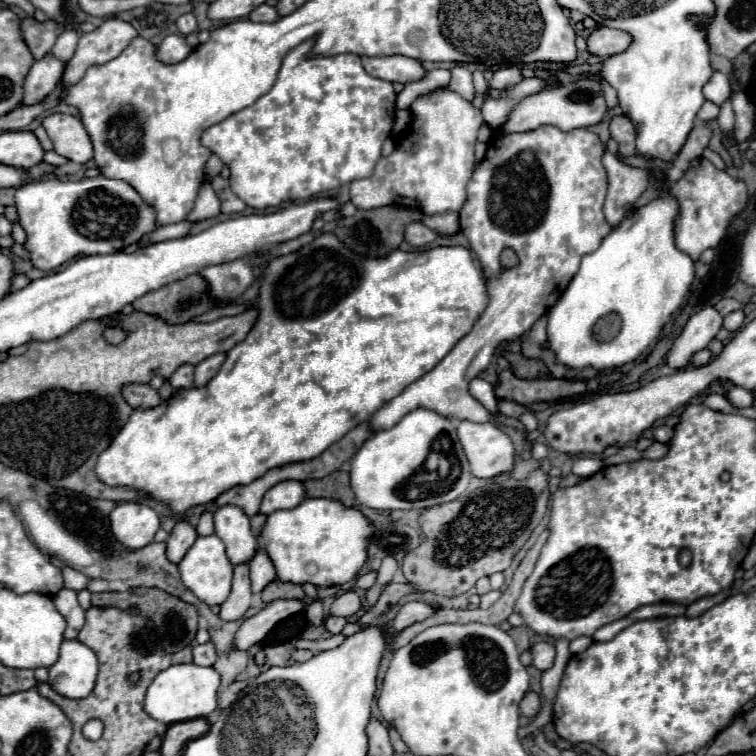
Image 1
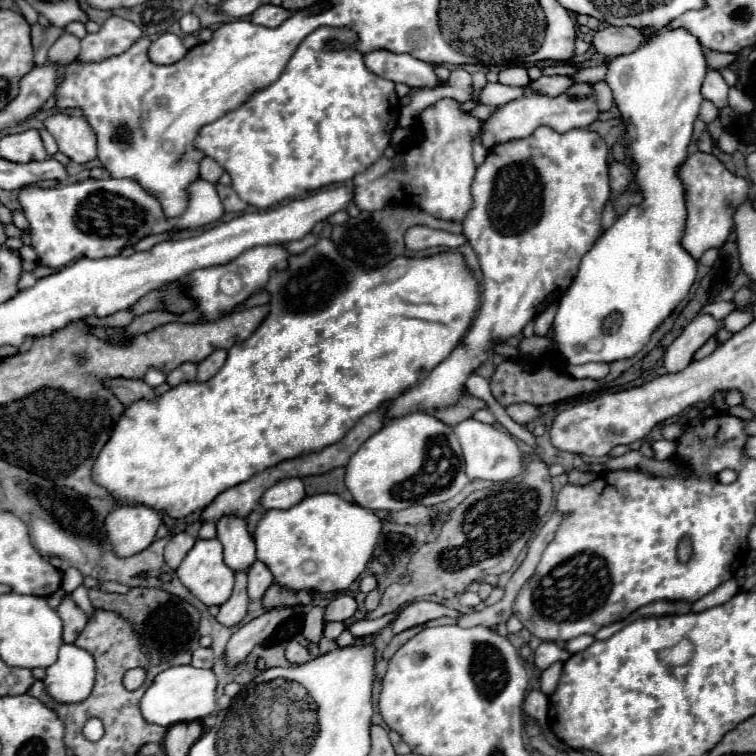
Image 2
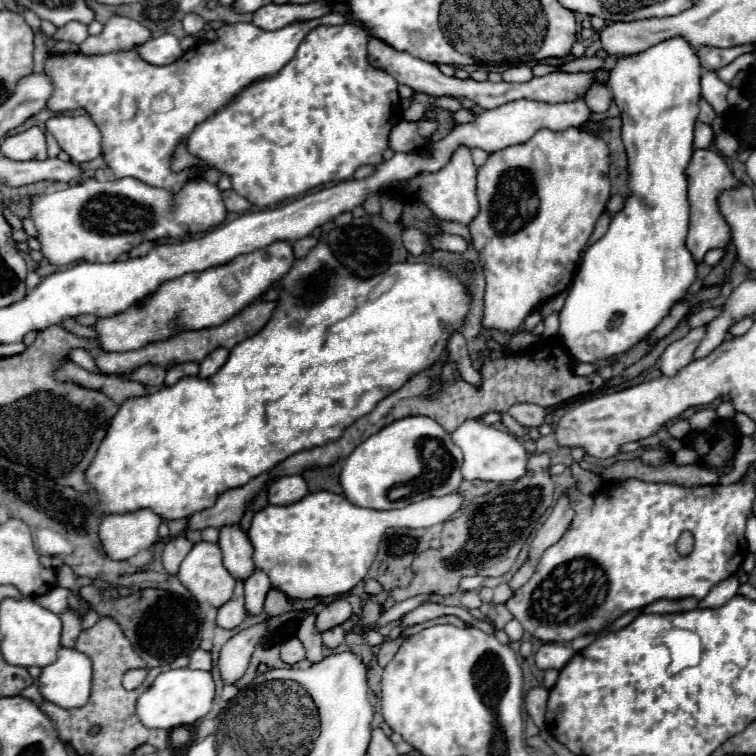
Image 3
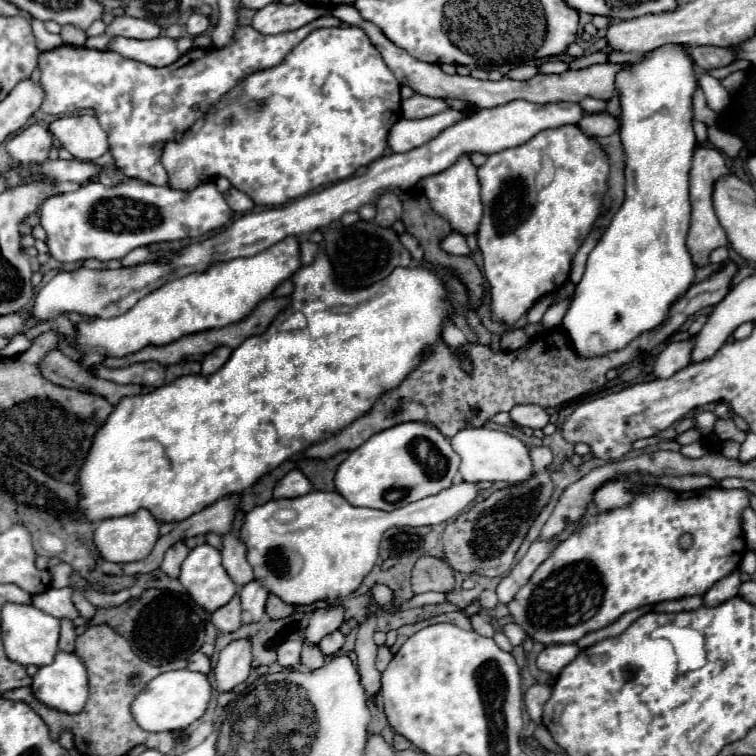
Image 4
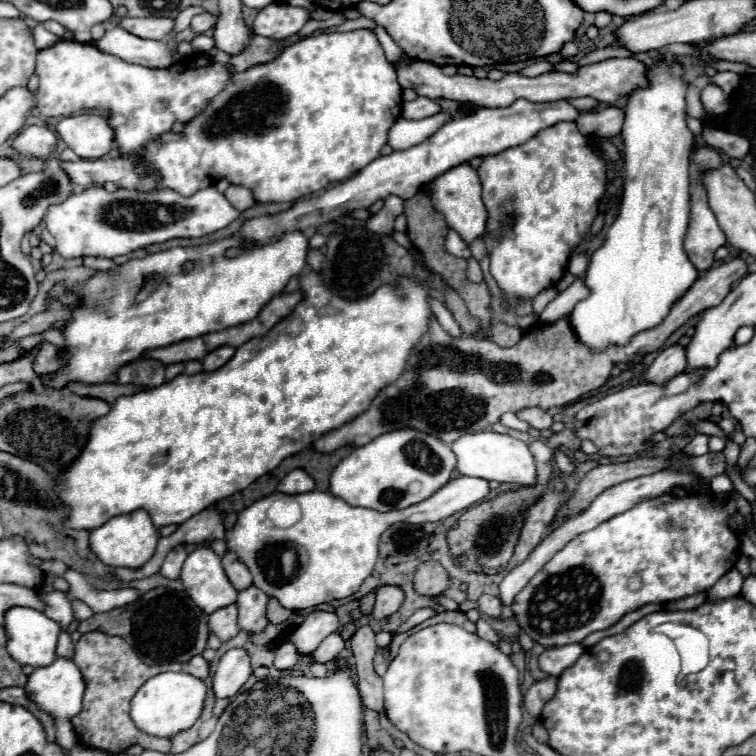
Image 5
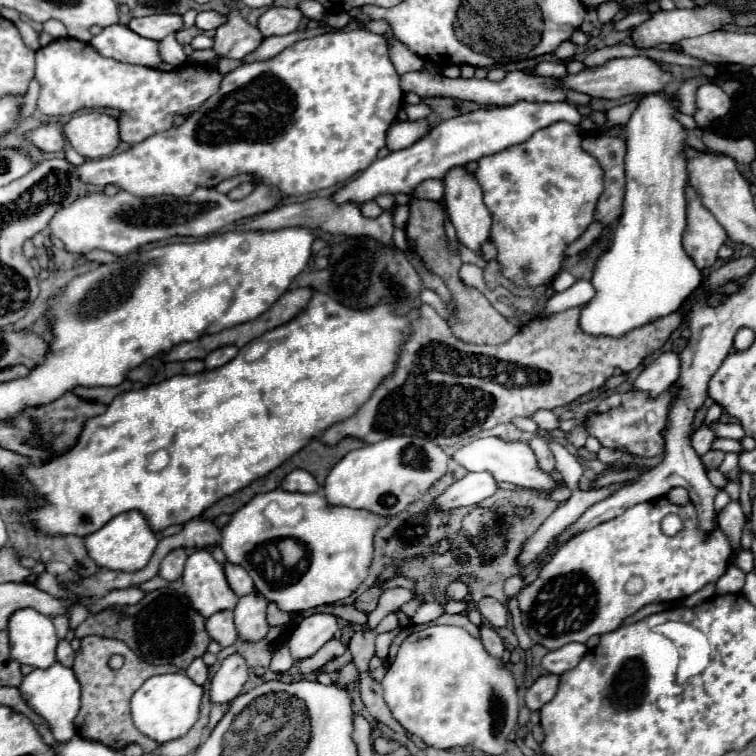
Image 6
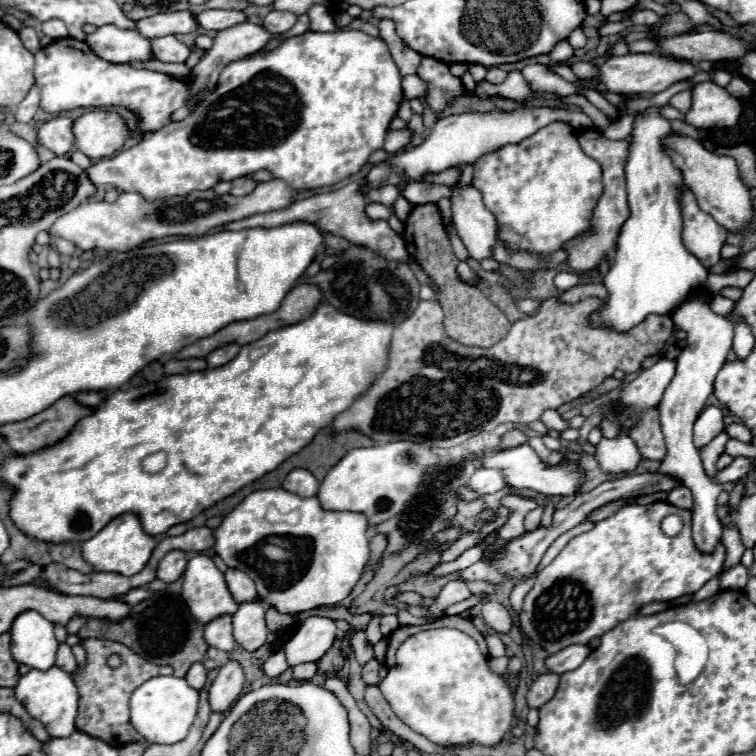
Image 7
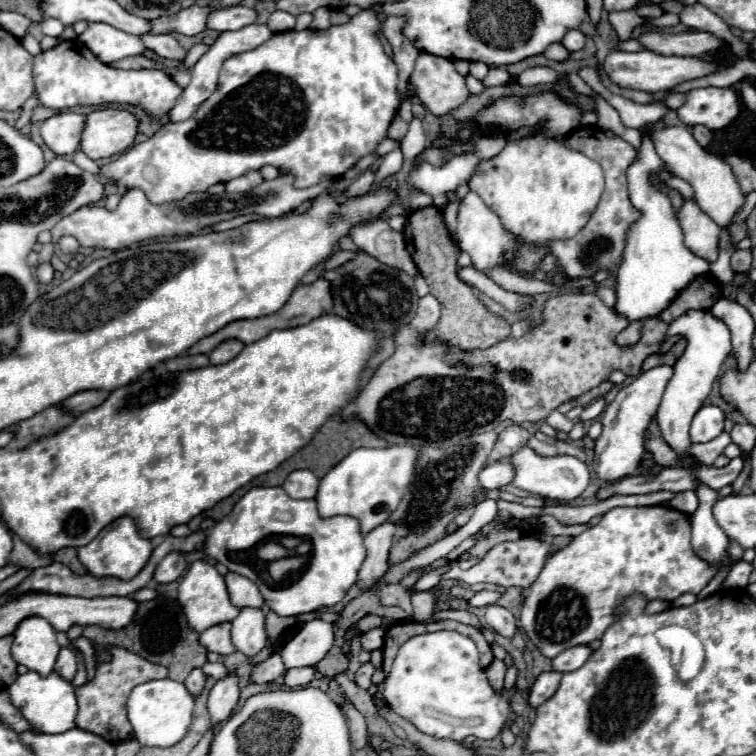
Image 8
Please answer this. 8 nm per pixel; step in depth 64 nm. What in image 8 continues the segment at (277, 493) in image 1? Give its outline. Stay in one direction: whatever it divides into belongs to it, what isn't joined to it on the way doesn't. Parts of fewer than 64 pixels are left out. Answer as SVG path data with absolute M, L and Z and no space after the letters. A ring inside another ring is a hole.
M294 470L282 484L292 498L314 498L320 480L310 470Z

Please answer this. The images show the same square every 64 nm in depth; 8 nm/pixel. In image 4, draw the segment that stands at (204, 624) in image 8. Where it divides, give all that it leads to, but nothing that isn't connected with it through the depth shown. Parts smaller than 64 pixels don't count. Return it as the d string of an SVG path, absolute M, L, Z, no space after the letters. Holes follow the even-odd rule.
M210 544L196 546L186 556L178 580L194 598L194 602L206 612L222 608L236 594L236 584L222 568L220 550L212 548Z

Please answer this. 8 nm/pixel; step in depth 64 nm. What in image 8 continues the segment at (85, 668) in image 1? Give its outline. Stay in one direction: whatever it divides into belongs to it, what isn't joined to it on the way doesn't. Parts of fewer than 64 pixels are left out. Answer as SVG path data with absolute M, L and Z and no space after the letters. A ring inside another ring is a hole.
M26 672L16 678L16 682L8 688L8 694L12 696L12 704L20 708L24 718L34 724L38 732L44 734L62 734L72 730L78 706L76 706L76 694L72 682L64 680L58 672L50 672L48 676L40 676L38 672Z

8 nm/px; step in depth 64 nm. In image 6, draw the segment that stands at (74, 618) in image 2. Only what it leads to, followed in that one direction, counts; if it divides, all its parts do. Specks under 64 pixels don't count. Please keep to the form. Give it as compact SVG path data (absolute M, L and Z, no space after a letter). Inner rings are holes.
M62 638L62 640L58 642L56 658L58 658L60 664L68 664L68 666L72 666L72 662L74 662L74 650L72 650L72 646L70 646L70 642L68 642L66 638Z

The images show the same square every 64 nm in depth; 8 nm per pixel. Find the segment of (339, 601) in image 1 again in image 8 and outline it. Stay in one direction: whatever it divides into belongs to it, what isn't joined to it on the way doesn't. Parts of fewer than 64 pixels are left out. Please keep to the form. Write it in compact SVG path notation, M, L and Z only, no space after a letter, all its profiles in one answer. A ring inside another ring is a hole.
M310 620L302 630L280 650L286 668L316 666L334 642L334 624L326 620Z

